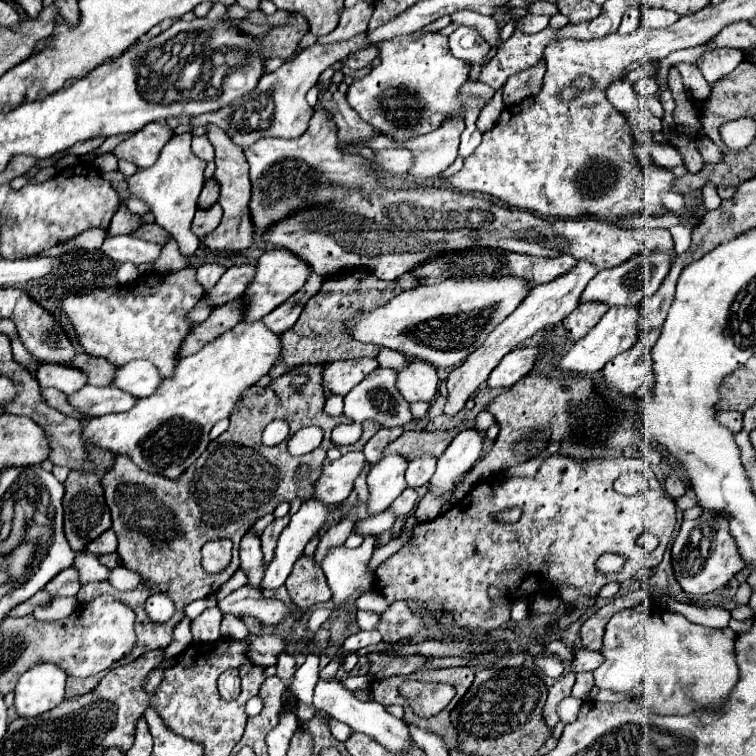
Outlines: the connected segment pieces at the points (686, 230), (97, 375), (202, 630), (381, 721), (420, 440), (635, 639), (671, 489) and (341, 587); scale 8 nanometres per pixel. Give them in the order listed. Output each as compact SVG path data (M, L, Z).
M675 225L669 231L674 241L675 252L679 255L688 250L691 242L692 229L683 225Z
M84 352L74 358L72 366L84 370L88 374L88 384L94 384L94 386L108 386L108 384L112 384L116 368L118 368L118 366L114 366L112 362L108 362L102 356L88 356Z
M208 608L192 620L190 629L195 641L216 642L220 638L222 612L218 608Z
M332 678L332 680L318 680L316 688L314 688L314 706L324 710L326 714L330 714L332 718L348 724L354 732L362 732L362 734L368 734L370 738L374 738L376 742L380 742L384 748L388 748L390 752L396 752L396 754L402 754L408 750L412 738L410 738L410 732L408 732L408 726L404 720L400 718L394 718L392 714L388 714L384 710L382 704L374 702L362 702L362 700L356 700L354 692L344 688L344 684L338 680L338 678Z
M468 420L462 422L460 428L456 430L422 430L422 432L404 432L398 440L394 440L392 444L388 444L388 448L384 450L384 454L400 454L408 460L414 460L416 456L442 456L444 450L448 448L448 444L454 440L454 436L464 430L468 426Z
M624 608L612 614L606 624L604 646L600 650L606 662L594 670L594 680L598 688L624 692L634 700L646 702L648 710L656 714L692 714L696 710L720 710L738 682L734 648L736 634L730 628L706 628L670 610L654 614L638 612L636 608Z
M672 466L672 472L670 472L670 476L666 478L666 482L664 482L664 488L666 488L666 492L668 492L672 498L678 498L678 496L682 496L682 494L684 494L684 490L686 490L686 484L682 482L680 474L676 472L676 466Z
M374 535L364 538L360 548L348 550L344 546L332 548L322 562L322 570L332 590L334 604L346 604L354 594L362 596L376 590L376 574L370 570L370 548L374 548Z

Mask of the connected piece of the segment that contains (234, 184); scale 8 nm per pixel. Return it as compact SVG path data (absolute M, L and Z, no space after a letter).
M208 124L208 140L214 146L216 152L216 174L214 178L220 182L220 206L224 210L224 218L220 222L220 226L206 236L206 248L210 254L214 256L230 256L230 254L238 254L244 252L248 246L252 246L254 242L254 228L252 228L252 220L248 218L248 200L250 200L250 180L248 180L248 162L244 160L244 152L232 144L232 140L226 136L226 132L222 132L220 128L216 128L214 124Z

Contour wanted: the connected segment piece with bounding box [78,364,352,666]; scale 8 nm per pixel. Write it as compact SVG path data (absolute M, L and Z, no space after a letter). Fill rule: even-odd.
M320 364L298 366L294 374L288 372L278 380L272 380L268 388L248 388L248 394L244 396L246 406L238 406L232 412L230 428L208 444L206 452L196 460L192 468L188 468L188 472L184 472L184 476L180 476L180 480L168 480L164 476L144 472L136 468L136 464L132 464L128 456L114 456L114 466L108 474L102 476L102 484L106 504L112 512L112 530L118 536L118 554L122 558L122 566L136 570L150 586L158 586L170 592L168 596L178 608L176 618L164 624L154 624L142 614L148 592L110 592L108 582L84 584L78 592L78 600L82 604L88 604L96 596L112 594L116 598L122 598L122 602L130 604L130 608L136 612L136 647L129 656L114 666L132 662L144 652L166 648L170 644L174 624L182 618L182 608L188 602L214 594L238 570L238 546L244 532L258 518L270 514L278 504L292 502L294 498L310 498L314 494L312 480L320 480L326 450L334 448L330 432L338 424L352 424L352 420L348 420L346 416L328 416L322 412L324 392L320 386L320 368ZM294 376L308 376L308 380L306 384L302 384L302 388L292 388ZM274 418L290 422L290 436L304 426L322 428L324 440L320 448L316 448L308 456L294 458L288 454L286 442L272 448L262 446L262 430ZM300 464L308 464L312 468L312 478L296 486L294 470ZM220 538L230 538L234 542L234 556L232 562L224 568L224 572L208 574L200 566L200 548L206 542Z

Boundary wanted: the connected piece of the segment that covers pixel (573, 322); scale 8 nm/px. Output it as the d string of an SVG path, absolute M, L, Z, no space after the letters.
M582 302L570 316L562 320L566 326L568 340L580 340L582 336L586 336L586 332L592 330L606 312L608 312L606 304Z

